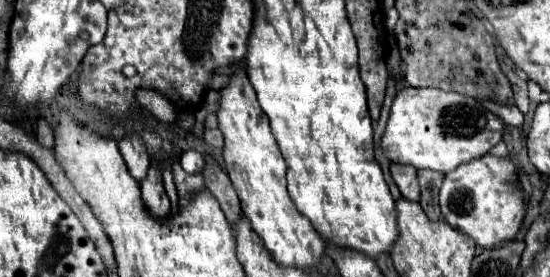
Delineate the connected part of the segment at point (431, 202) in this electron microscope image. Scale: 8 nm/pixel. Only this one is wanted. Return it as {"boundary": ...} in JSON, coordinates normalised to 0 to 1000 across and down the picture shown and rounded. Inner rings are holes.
{"boundary":[[[764,610],[760,661],[764,661],[764,740],[782,798],[800,798],[800,747],[796,747],[796,690],[804,675],[807,632],[800,617]]]}

